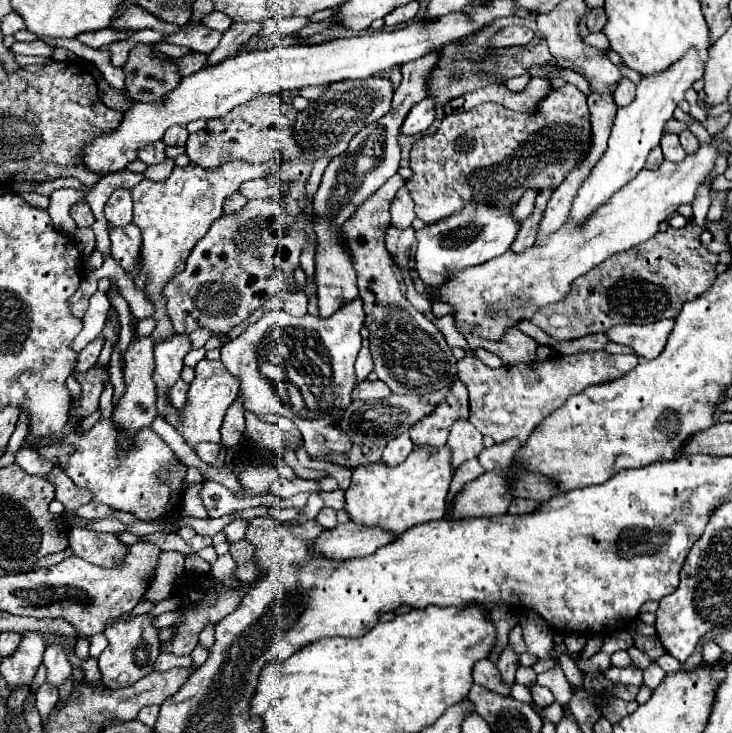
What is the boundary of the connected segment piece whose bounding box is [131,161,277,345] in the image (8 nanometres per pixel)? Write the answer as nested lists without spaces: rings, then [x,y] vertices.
[[[229,161],[217,169],[201,169],[195,165],[175,167],[169,179],[159,181],[159,183],[143,179],[139,185],[131,189],[133,223],[141,229],[141,237],[143,237],[141,259],[139,259],[141,275],[145,273],[147,277],[147,285],[143,291],[155,309],[151,315],[151,319],[155,321],[155,329],[151,335],[155,345],[175,335],[175,329],[165,313],[165,297],[163,297],[165,285],[177,273],[181,273],[197,241],[205,237],[211,223],[223,215],[225,197],[233,195],[243,181],[265,177],[267,173],[275,171],[275,167],[277,167],[277,161],[267,161],[267,163]]]

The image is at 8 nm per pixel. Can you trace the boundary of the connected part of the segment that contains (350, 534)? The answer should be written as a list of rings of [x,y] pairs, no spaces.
[[[349,521],[345,525],[337,525],[335,529],[325,531],[321,537],[311,541],[311,547],[315,551],[321,551],[327,559],[341,561],[371,555],[379,547],[391,543],[395,537],[395,533],[381,527],[367,527]]]

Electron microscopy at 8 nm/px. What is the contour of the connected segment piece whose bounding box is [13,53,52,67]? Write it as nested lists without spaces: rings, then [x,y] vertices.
[[[13,53],[15,60],[21,67],[31,65],[31,64],[46,64],[52,61],[52,58],[41,57],[41,56],[25,56],[25,55],[17,55]]]

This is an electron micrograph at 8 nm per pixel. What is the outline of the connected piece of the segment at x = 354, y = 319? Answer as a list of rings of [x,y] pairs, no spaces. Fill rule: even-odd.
[[[357,297],[351,303],[343,305],[331,317],[293,317],[285,311],[277,311],[273,317],[273,383],[259,371],[257,359],[257,345],[263,341],[267,331],[265,319],[249,325],[237,339],[229,341],[221,347],[221,361],[228,371],[241,381],[239,395],[243,399],[245,413],[253,413],[257,417],[277,413],[289,417],[303,435],[305,449],[309,455],[317,455],[323,451],[349,451],[347,439],[341,437],[337,427],[331,427],[339,413],[349,407],[351,391],[355,385],[355,359],[361,349],[361,327],[365,321],[363,301]],[[237,355],[255,355],[255,359],[235,359]],[[291,389],[301,393],[303,405],[291,407]]]

